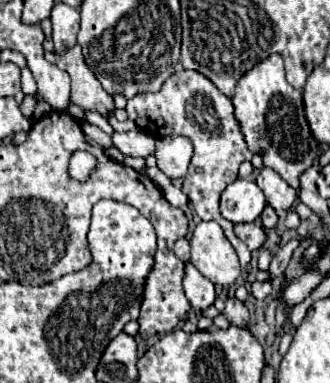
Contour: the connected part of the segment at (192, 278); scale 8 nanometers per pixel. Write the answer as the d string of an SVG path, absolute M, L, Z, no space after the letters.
M192 263L186 265L186 277L184 277L184 291L186 297L194 309L196 315L202 315L204 309L208 309L210 305L214 305L216 293L214 293L214 285L210 279L206 279Z

